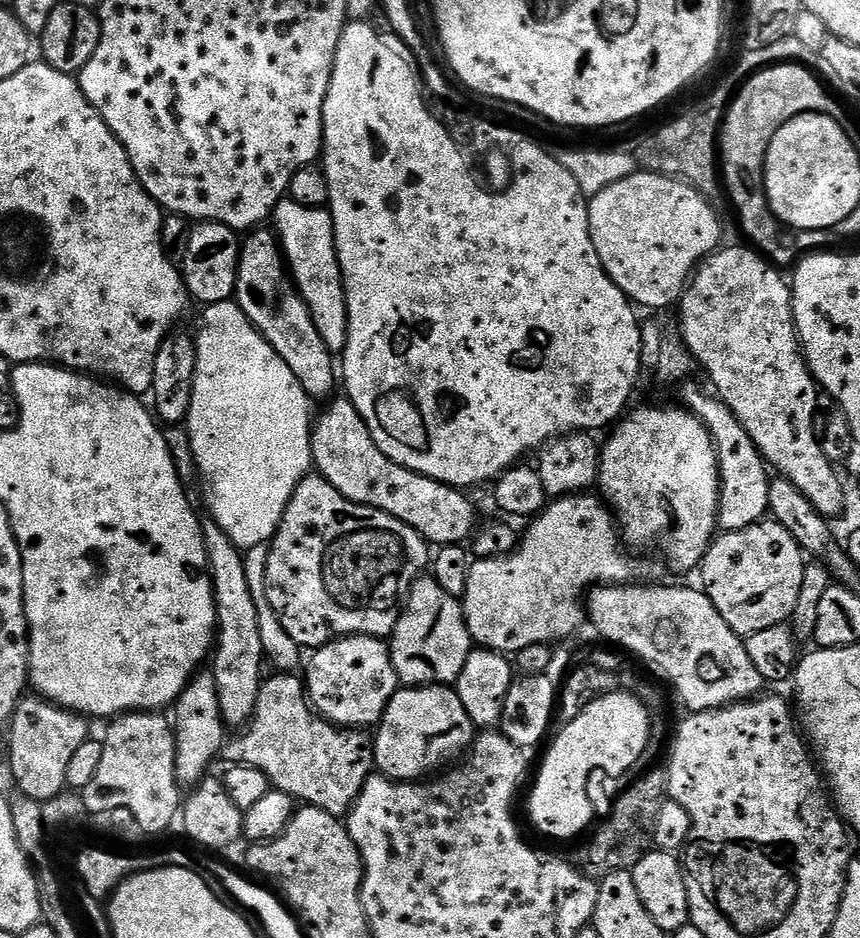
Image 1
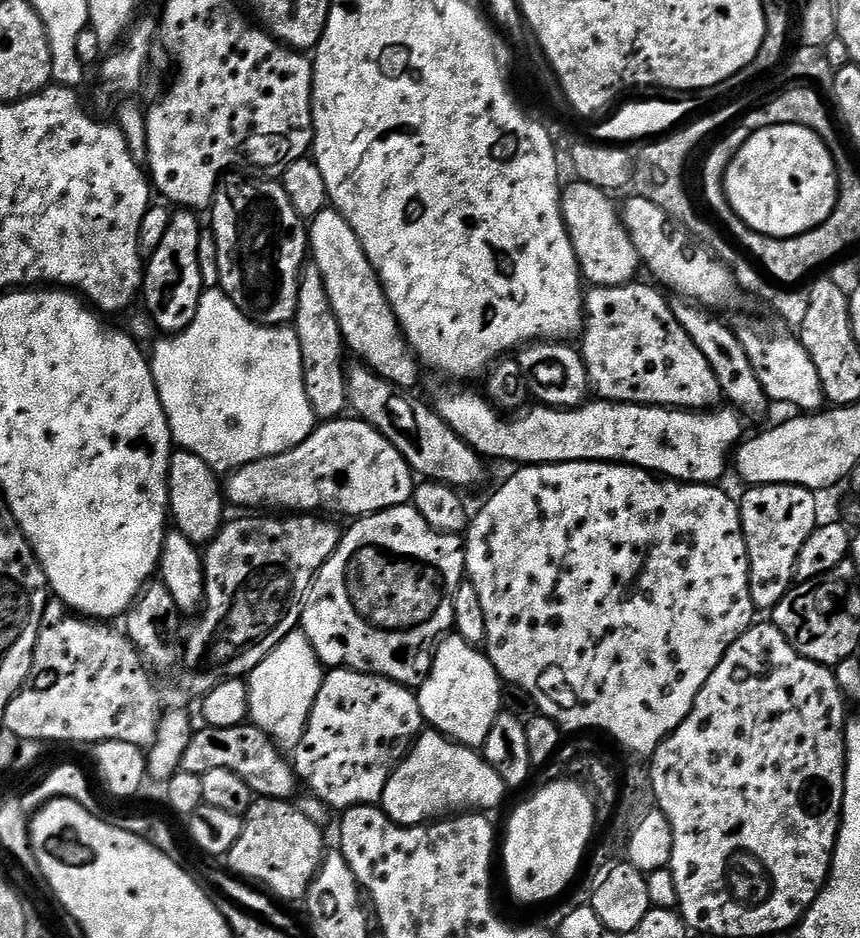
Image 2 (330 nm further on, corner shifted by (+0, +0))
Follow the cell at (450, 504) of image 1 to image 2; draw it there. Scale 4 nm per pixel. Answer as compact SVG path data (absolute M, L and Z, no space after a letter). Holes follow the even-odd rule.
M314 262L305 263L300 269L294 327L302 350L306 398L310 398L310 406L321 421L335 421L343 417L340 415L343 414L344 408L346 412L349 407L348 379L345 367L342 366L342 360L346 357L346 345L338 326L338 318L334 314L334 306L330 306L330 294L326 294L326 282L322 282L322 270L318 270Z

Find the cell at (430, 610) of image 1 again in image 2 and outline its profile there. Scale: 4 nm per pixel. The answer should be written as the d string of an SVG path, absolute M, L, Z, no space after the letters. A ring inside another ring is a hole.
M449 634L432 653L432 673L418 689L425 725L467 748L483 749L490 726L502 711L502 681L487 651Z

